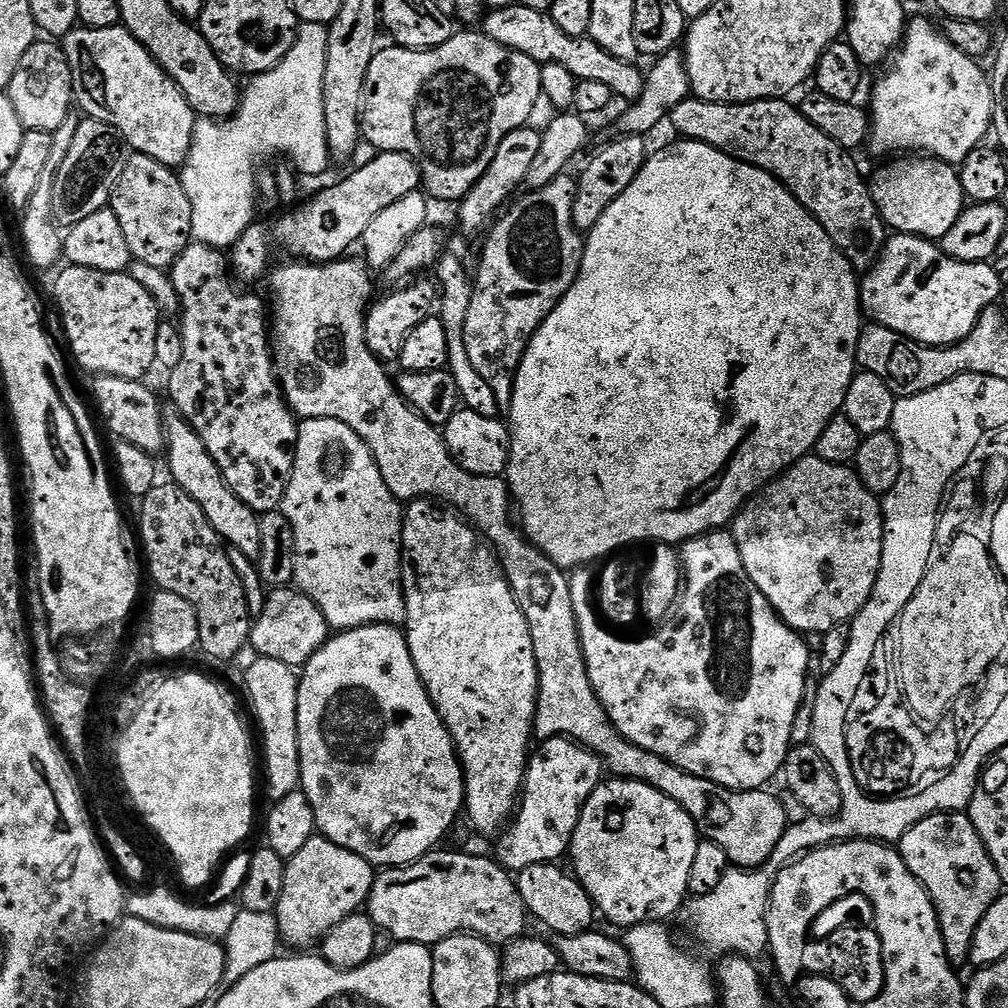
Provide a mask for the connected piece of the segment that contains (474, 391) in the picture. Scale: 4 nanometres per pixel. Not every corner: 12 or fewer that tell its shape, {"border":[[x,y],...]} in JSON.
{"border":[[454,254],[435,268],[447,370],[461,403],[501,415],[495,395],[466,353],[465,324],[475,288]]}

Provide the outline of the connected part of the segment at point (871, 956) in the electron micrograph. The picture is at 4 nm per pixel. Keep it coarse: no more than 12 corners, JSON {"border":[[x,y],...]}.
{"border":[[848,926],[804,945],[805,973],[858,1006],[885,986],[881,940]]}

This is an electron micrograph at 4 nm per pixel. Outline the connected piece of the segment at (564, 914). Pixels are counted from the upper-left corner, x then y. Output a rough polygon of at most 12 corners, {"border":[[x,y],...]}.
{"border":[[555,863],[515,877],[525,908],[549,933],[589,931],[595,904]]}

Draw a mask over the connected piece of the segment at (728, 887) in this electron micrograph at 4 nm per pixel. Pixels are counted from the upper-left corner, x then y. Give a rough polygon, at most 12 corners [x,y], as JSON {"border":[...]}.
{"border":[[729,867],[686,913],[703,948],[767,951],[771,869]]}

